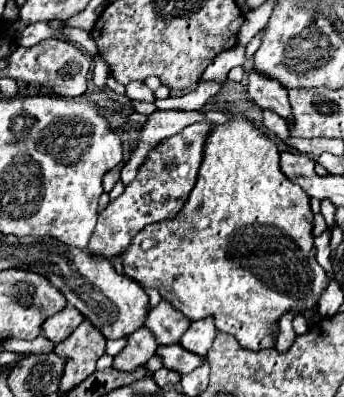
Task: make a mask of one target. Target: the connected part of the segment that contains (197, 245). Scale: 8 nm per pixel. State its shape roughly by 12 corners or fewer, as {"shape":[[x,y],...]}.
{"shape":[[245,114],[123,272],[271,348],[317,306],[313,212]]}

